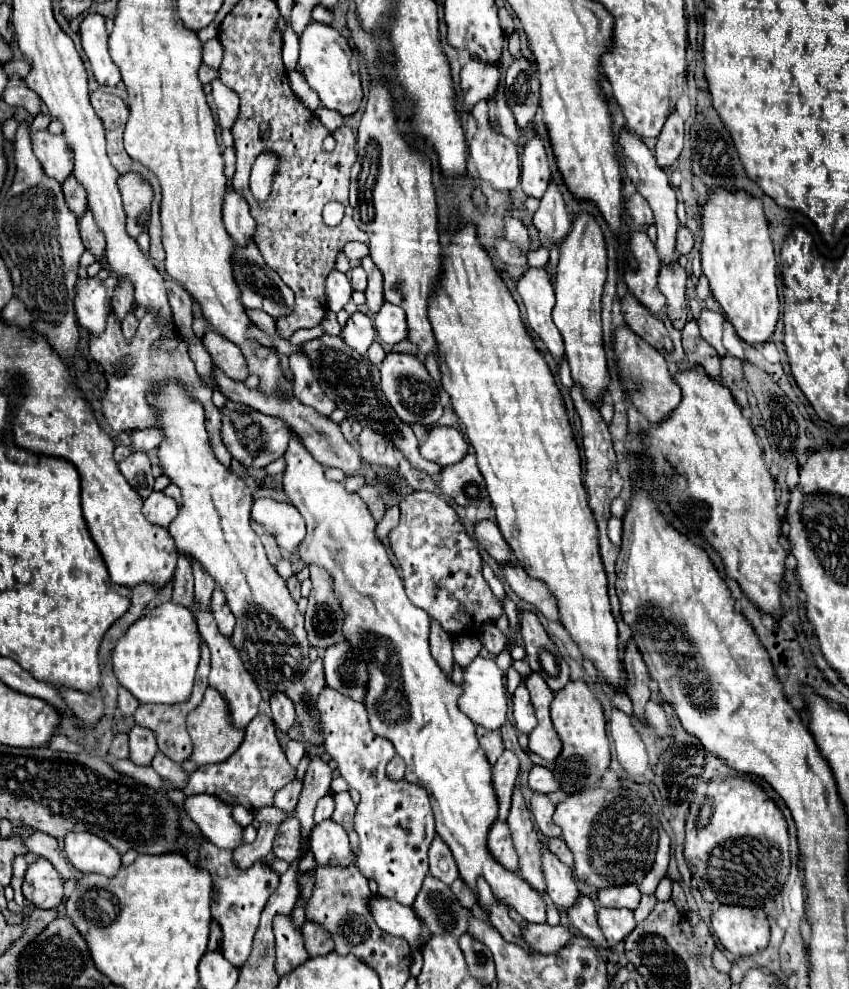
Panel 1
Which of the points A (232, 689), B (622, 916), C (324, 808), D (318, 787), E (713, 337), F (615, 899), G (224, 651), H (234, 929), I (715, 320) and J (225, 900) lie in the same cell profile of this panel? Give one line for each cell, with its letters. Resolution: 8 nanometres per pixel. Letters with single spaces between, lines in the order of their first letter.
A G
B
C
D
E I
F
H J

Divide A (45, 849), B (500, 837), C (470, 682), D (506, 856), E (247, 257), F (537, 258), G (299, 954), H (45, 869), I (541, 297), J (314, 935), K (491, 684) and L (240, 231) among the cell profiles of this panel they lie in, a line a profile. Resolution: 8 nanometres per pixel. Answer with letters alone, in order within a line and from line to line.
A
B D
C K
E
F
G
H
I
J
L

